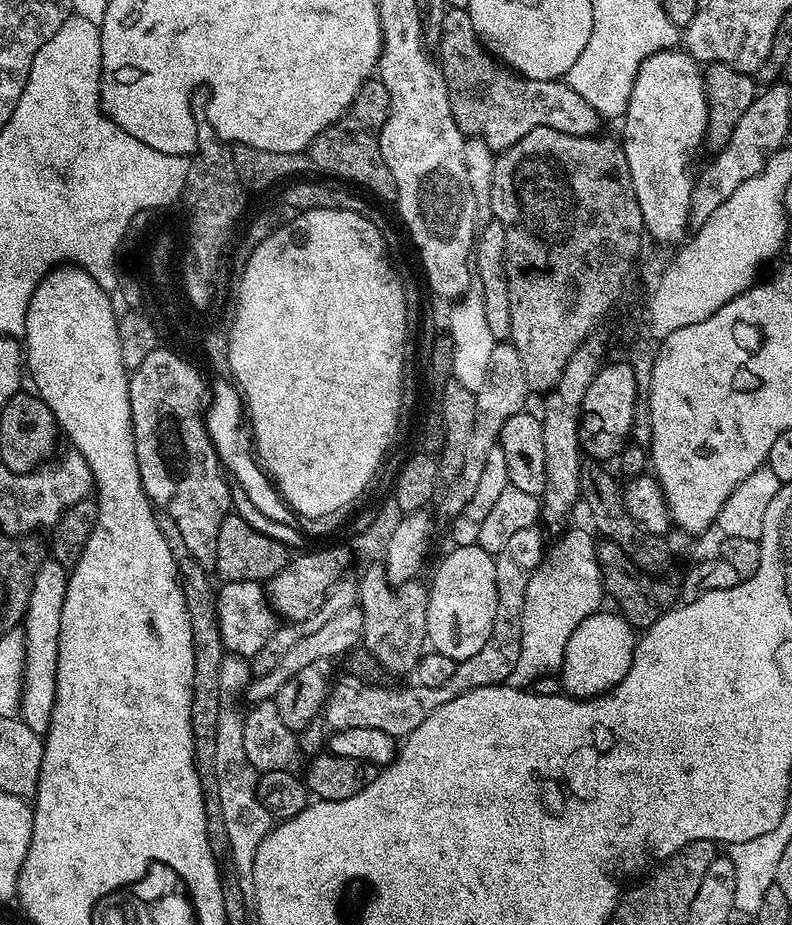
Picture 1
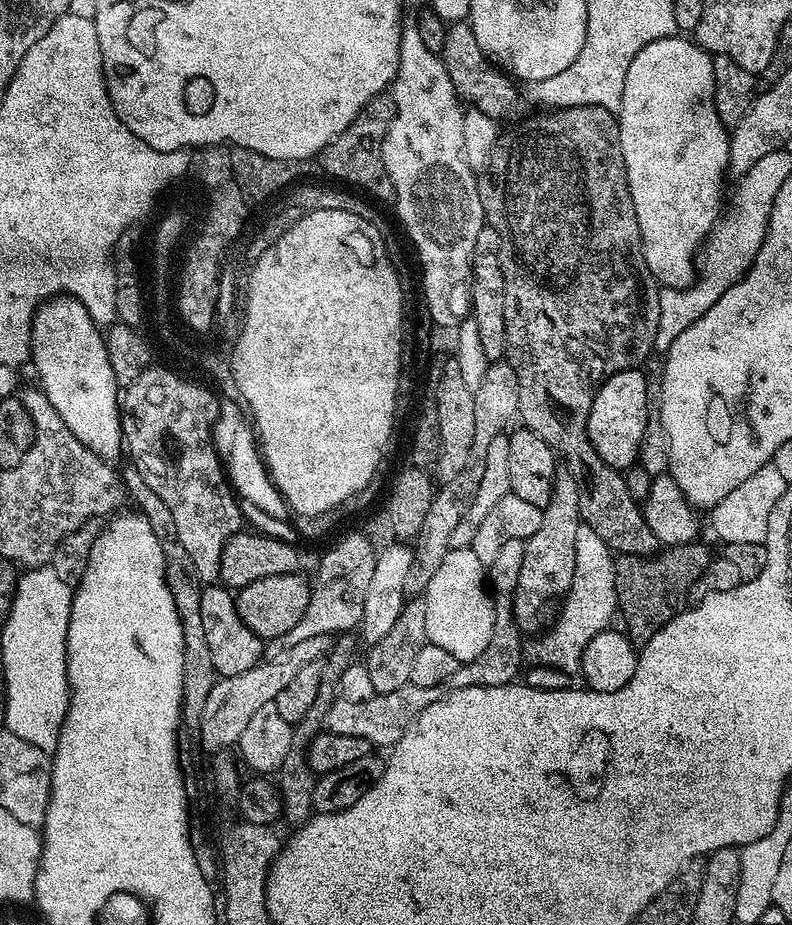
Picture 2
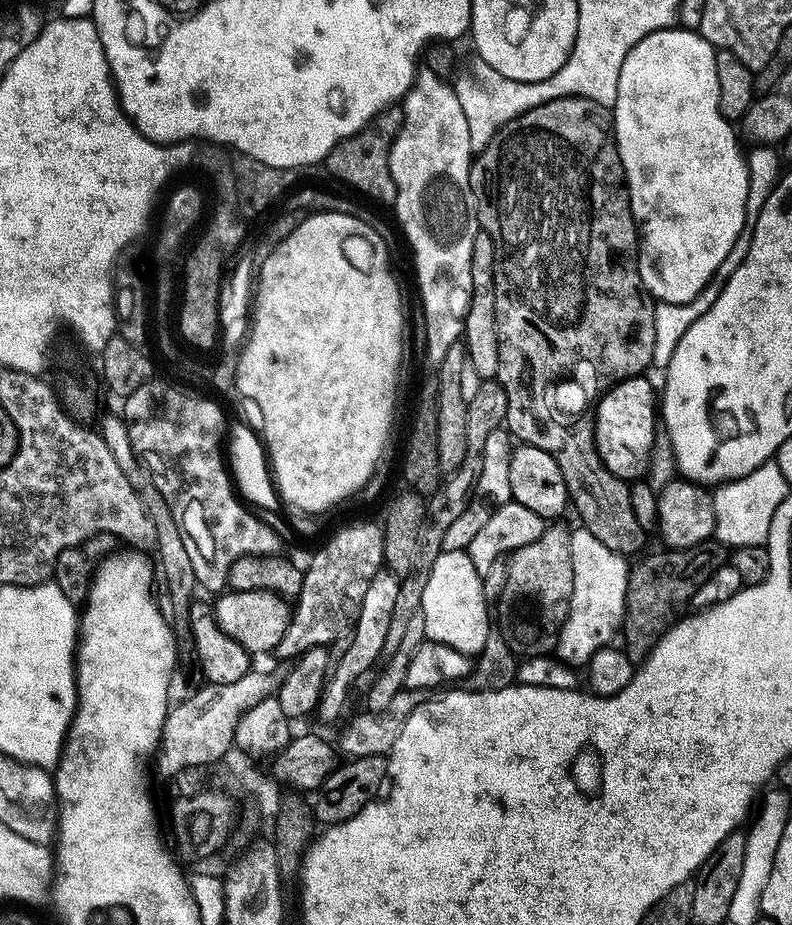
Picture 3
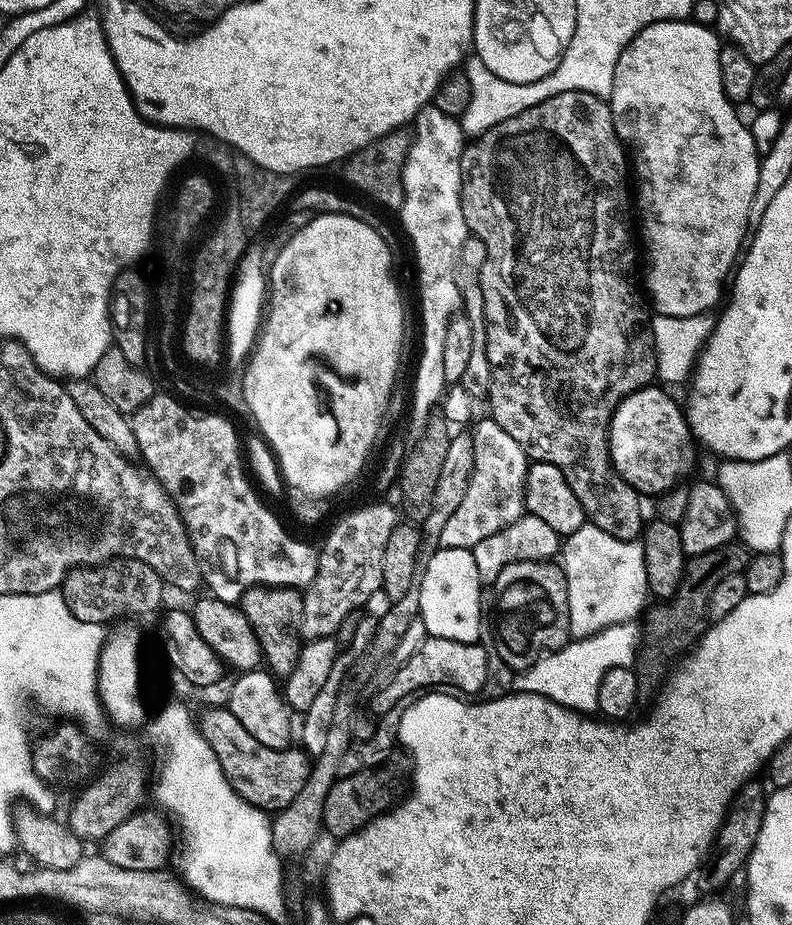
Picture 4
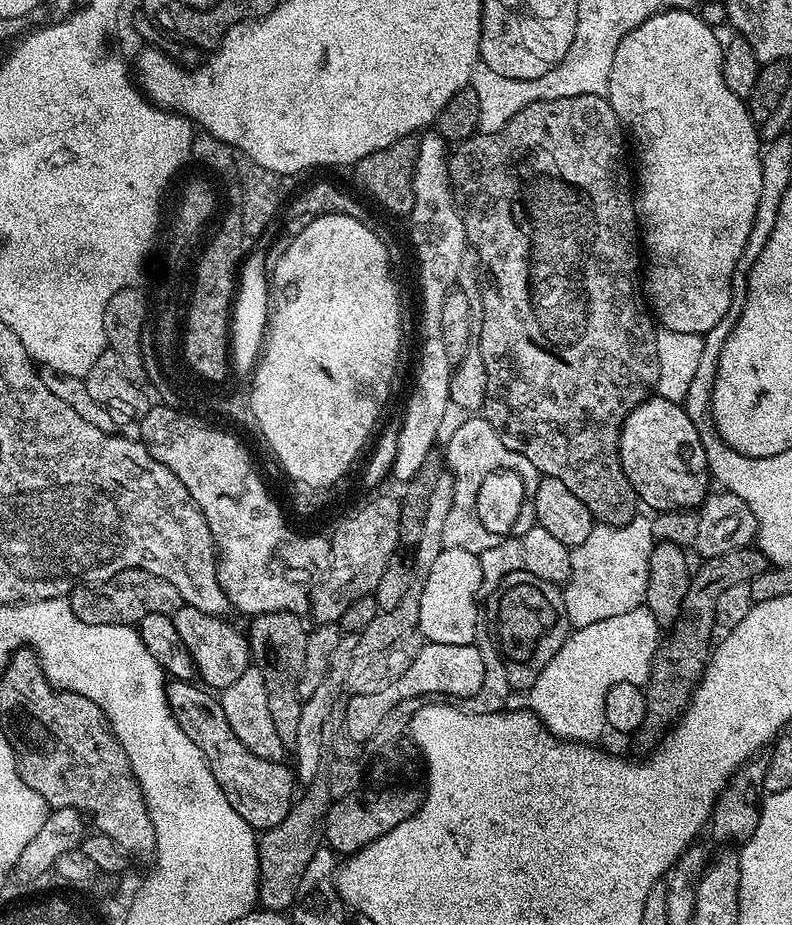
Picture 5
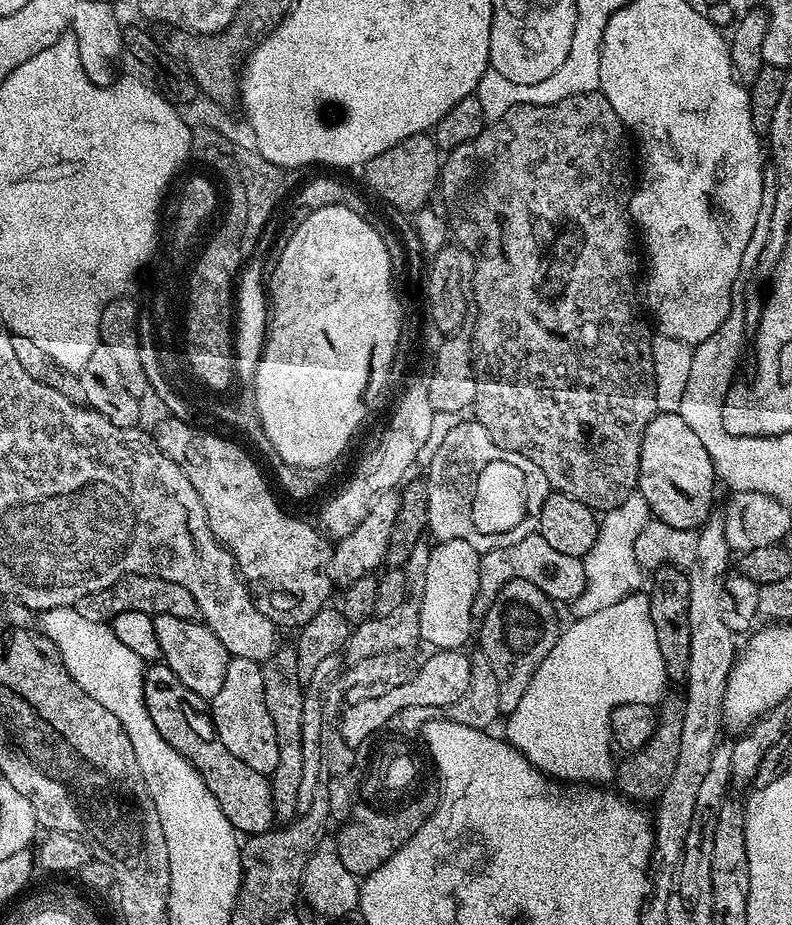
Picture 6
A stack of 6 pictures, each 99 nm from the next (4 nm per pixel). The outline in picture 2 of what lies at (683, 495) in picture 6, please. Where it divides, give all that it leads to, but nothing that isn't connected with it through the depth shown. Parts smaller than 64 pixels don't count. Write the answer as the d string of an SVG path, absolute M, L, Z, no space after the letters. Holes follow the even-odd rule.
M639 367L627 368L607 377L595 389L592 405L588 407L588 440L598 458L617 470L637 463L642 434L646 430L646 400L650 385L640 371Z

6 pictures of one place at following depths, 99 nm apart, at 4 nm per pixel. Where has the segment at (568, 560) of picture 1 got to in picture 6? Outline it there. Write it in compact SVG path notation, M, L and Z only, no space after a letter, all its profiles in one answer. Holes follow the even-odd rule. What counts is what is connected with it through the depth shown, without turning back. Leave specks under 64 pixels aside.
M639 494L626 498L622 506L603 513L598 538L590 551L582 557L586 586L574 601L577 617L598 614L598 610L606 610L606 606L614 606L614 602L622 602L622 598L630 593L641 591L640 583L643 580L645 583L646 576L634 554L634 542L638 542L638 534L648 525L649 519L648 503Z

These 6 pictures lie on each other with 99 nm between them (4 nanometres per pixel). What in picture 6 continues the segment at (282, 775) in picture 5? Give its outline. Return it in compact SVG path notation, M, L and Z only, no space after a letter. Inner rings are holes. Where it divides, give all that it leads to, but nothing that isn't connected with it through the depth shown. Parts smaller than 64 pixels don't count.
M163 662L149 663L144 669L144 710L150 714L150 722L154 722L158 734L162 734L165 742L192 763L196 773L206 782L210 794L214 794L218 806L222 806L222 814L226 814L226 818L237 833L245 837L257 836L273 827L276 811L272 805L272 785L269 777L258 770L250 770L250 766L246 766L242 758L234 758L234 754L230 754L230 750L222 746L222 742L216 736L216 728L212 724L209 705L201 696L194 694L194 690L186 690L186 686L178 682L174 670L170 670Z

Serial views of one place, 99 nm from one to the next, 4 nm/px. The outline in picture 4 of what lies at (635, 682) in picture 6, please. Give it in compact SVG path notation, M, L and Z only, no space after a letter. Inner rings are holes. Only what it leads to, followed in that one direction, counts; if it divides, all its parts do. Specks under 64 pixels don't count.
M635 623L615 624L594 636L569 639L556 652L540 656L528 668L513 675L512 692L533 692L550 698L575 712L595 713L598 709L598 686L606 670L632 668L638 655L638 628Z

